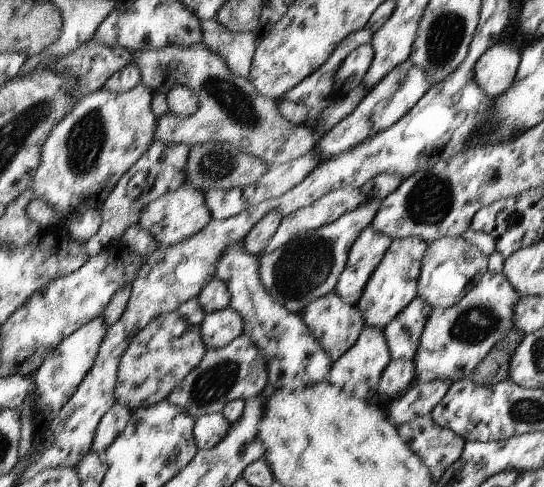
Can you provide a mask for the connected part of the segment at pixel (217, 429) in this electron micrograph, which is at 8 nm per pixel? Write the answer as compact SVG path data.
M221 413L196 418L195 438L199 450L211 450L228 436L232 423Z

